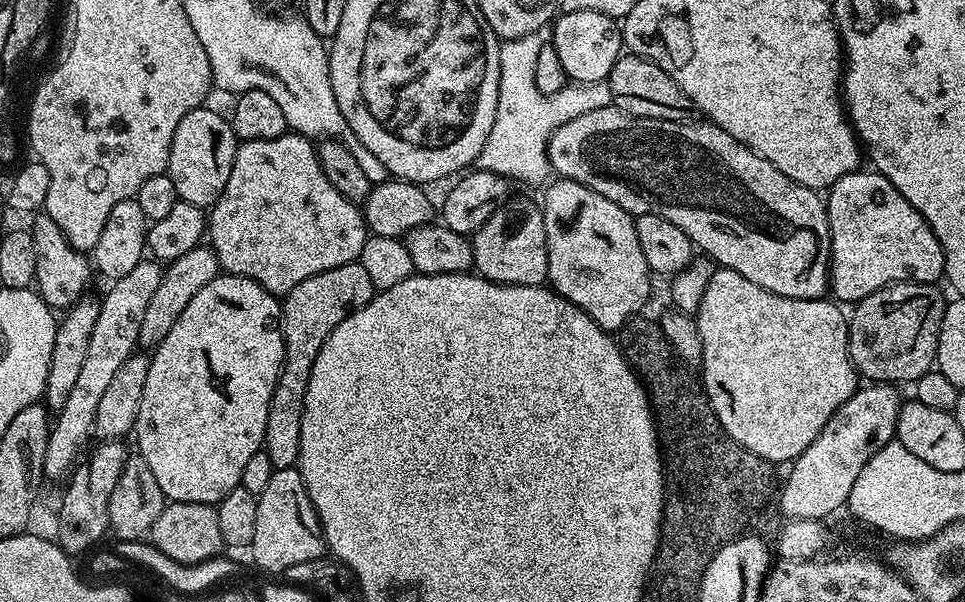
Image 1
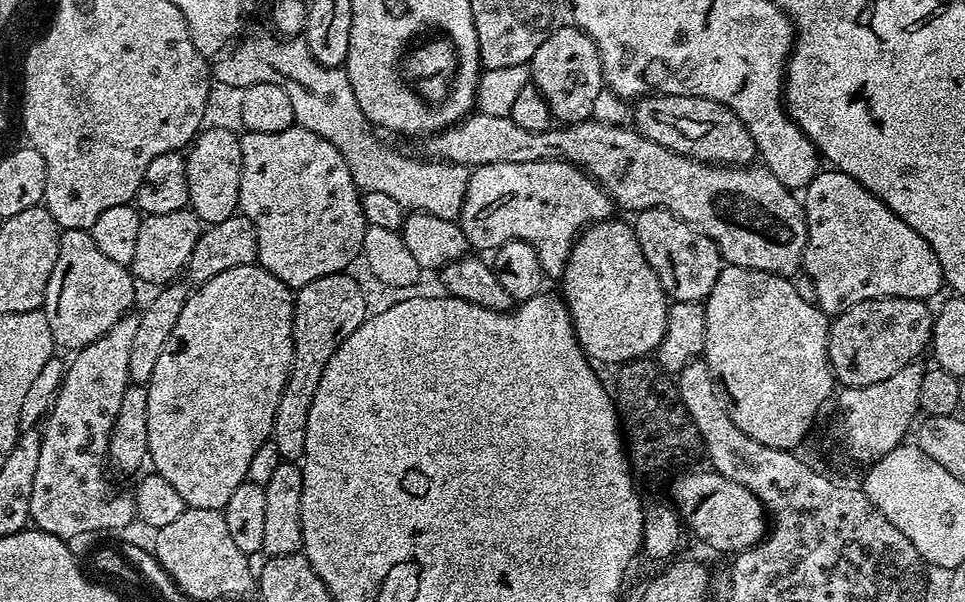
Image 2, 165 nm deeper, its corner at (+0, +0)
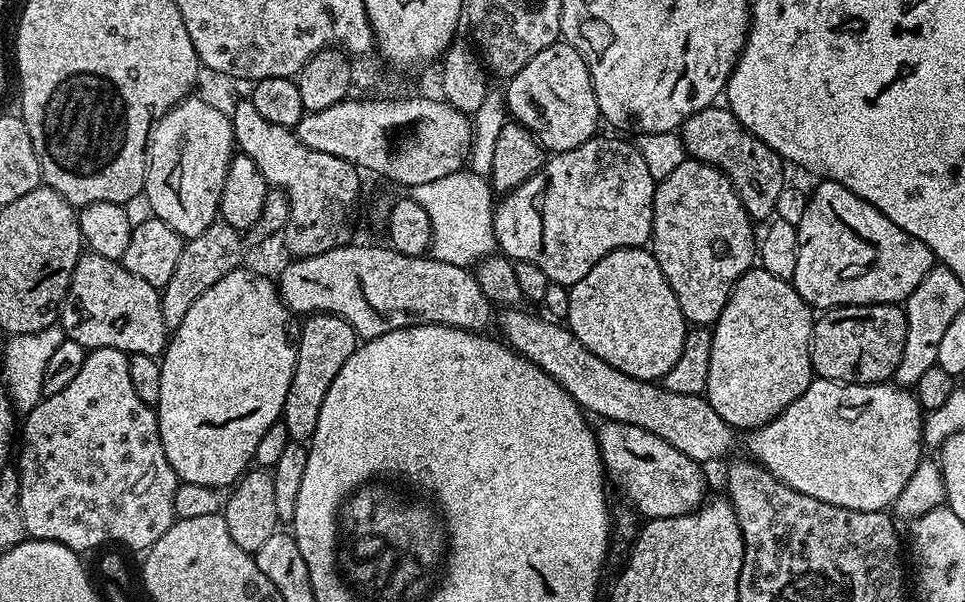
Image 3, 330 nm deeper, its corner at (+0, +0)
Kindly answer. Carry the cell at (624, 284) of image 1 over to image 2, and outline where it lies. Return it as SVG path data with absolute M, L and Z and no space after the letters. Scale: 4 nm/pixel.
M616 219L595 221L577 236L562 277L562 299L568 306L570 322L582 350L597 365L619 366L629 360L651 357L666 334L670 297L662 282L658 282L658 274L654 274L650 262L646 262L646 254L642 254L642 246L638 246L635 227Z

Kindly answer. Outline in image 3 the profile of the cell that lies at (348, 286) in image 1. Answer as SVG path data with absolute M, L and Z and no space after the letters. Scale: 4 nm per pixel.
M329 312L312 314L305 320L308 321L305 322L304 329L299 329L298 332L294 378L286 394L282 417L289 441L292 442L311 441L318 426L318 414L322 414L322 401L326 399L326 390L330 390L330 382L338 378L338 370L342 370L358 351L358 337L350 322Z

